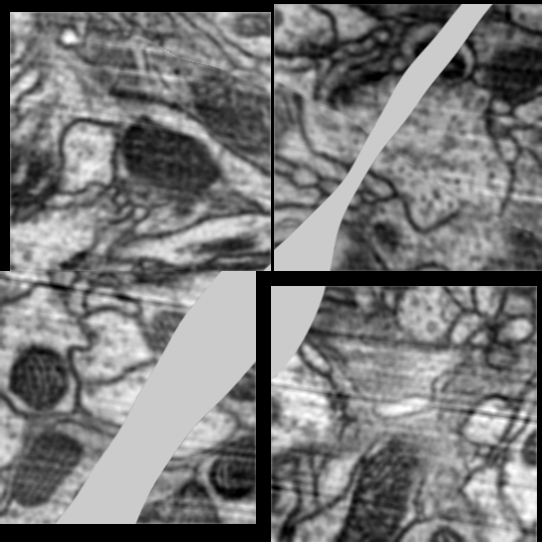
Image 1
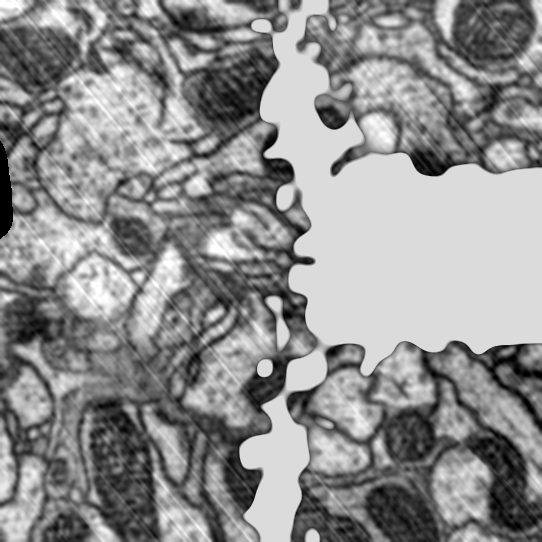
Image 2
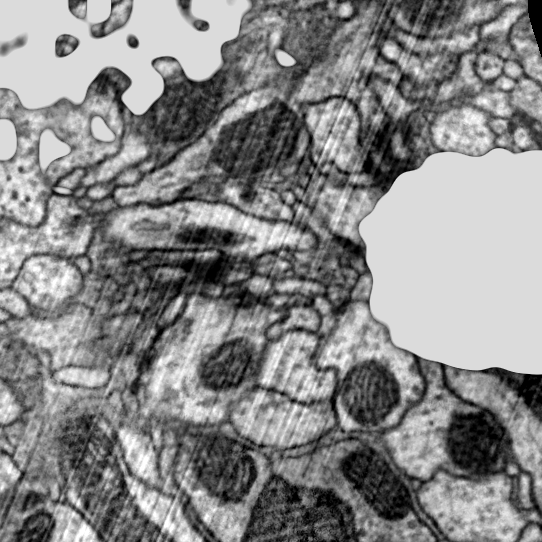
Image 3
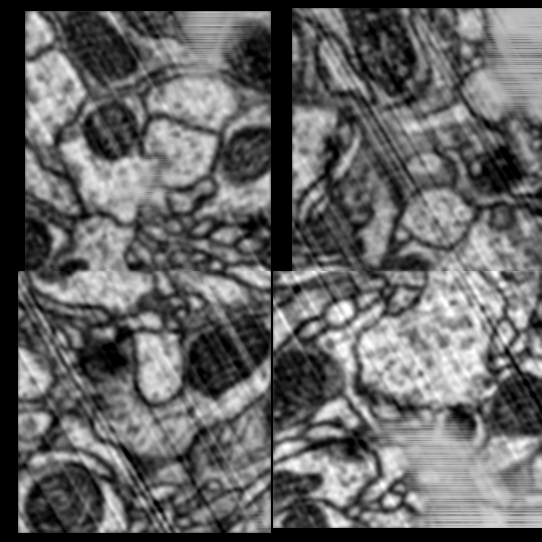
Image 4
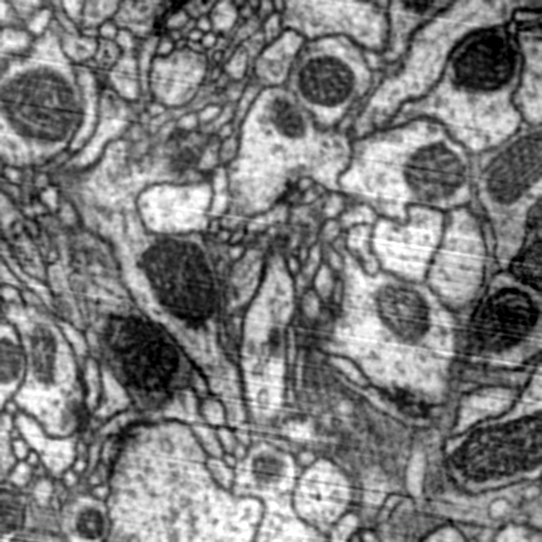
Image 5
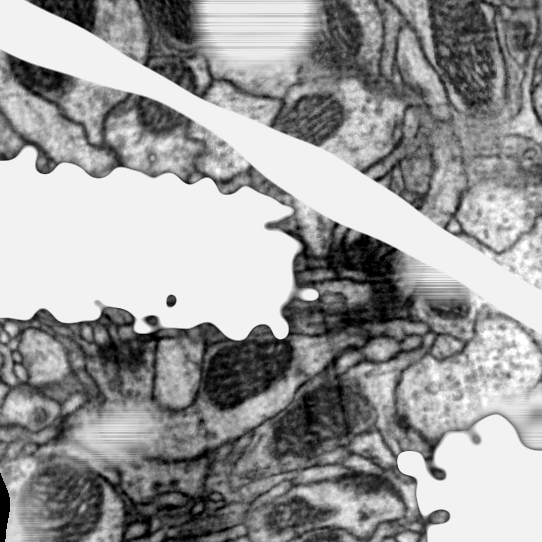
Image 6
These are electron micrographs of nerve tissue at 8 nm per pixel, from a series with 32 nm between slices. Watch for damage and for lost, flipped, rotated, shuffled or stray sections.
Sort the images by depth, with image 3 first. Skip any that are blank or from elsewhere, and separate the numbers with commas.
3, 1, 5, 4, 2, 6

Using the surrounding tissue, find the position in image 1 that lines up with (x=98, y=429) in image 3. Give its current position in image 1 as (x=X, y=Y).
(x=380, y=454)

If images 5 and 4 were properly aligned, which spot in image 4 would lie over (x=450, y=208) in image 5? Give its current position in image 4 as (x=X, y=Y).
(x=147, y=112)

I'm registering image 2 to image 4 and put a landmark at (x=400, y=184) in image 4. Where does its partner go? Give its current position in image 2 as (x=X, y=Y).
(x=130, y=325)

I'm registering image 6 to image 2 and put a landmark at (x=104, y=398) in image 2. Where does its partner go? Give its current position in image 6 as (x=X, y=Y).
(x=481, y=110)

